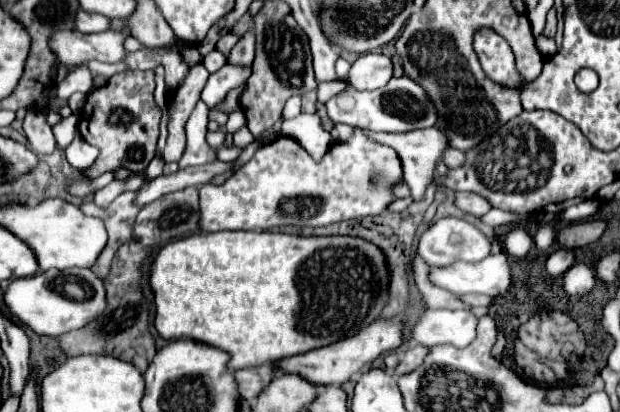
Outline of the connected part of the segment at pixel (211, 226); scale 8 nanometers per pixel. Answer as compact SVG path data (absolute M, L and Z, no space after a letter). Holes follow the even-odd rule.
M361 129L345 143L335 143L321 161L313 161L307 151L291 137L277 137L269 145L261 145L255 155L223 185L203 185L199 189L199 227L203 231L269 231L273 227L323 227L343 219L355 219L365 215L379 215L393 201L393 185L401 181L401 161L391 147L379 145L367 139ZM291 201L301 201L299 207L289 207Z

